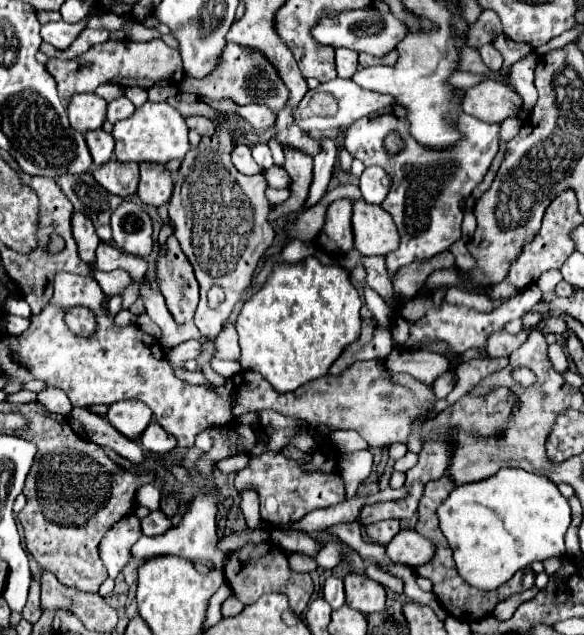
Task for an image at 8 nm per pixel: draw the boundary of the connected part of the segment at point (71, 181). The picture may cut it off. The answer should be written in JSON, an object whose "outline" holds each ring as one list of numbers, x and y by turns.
{"outline":[[67,173,65,177,57,177,57,185,73,203,75,211,81,211,91,217,99,239,111,241,109,217,111,217,111,211,119,207,123,199,107,193,101,185,97,185,91,173,79,173,79,175]]}

